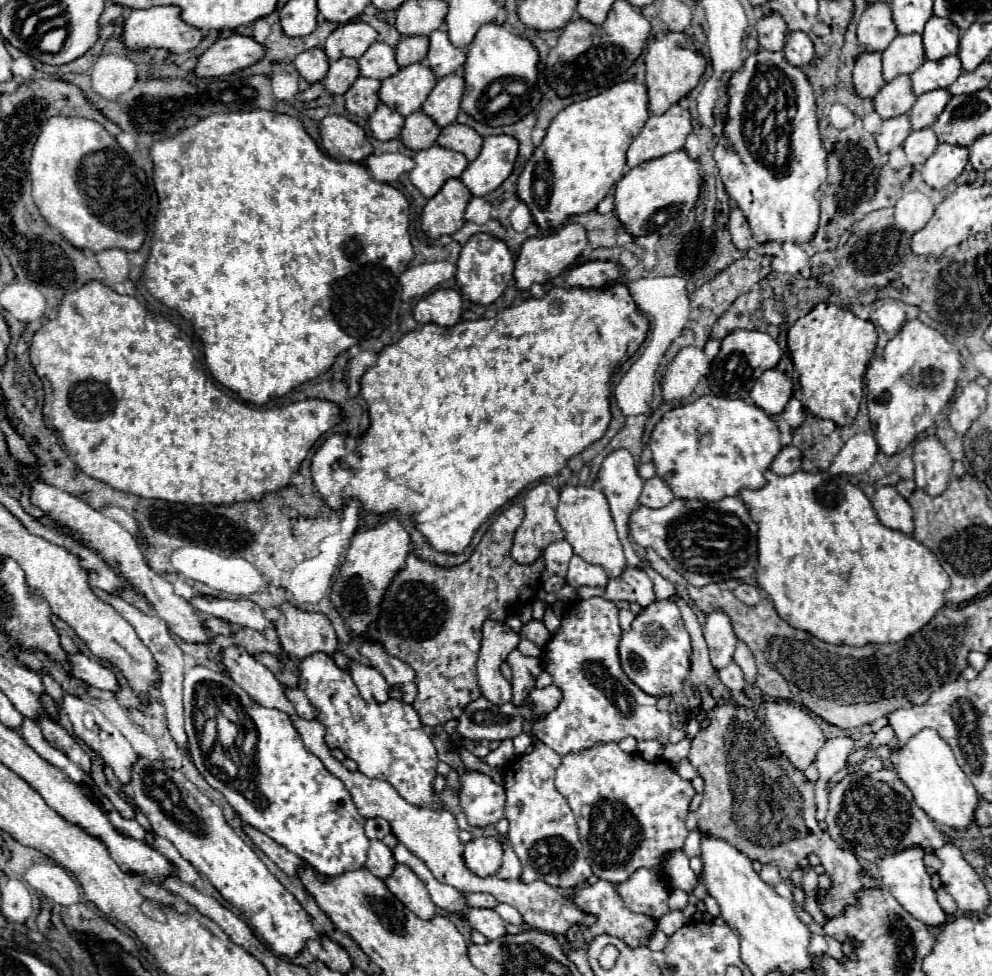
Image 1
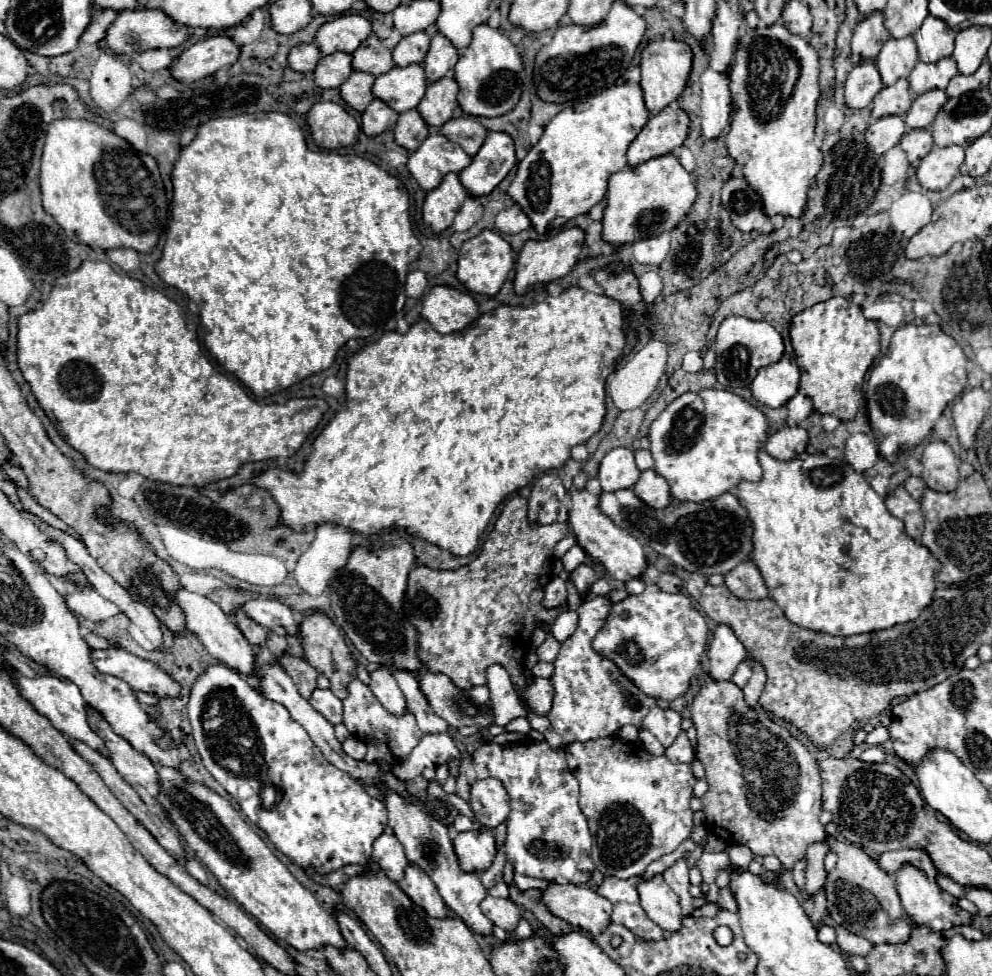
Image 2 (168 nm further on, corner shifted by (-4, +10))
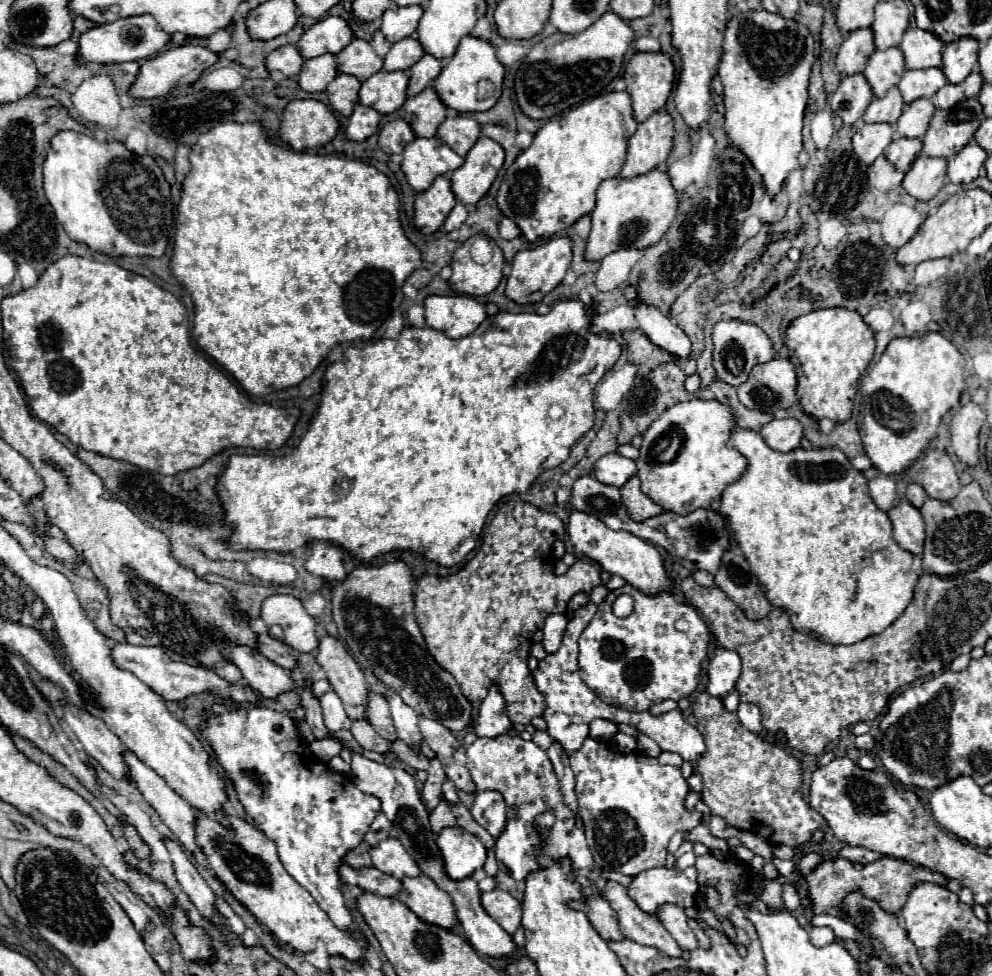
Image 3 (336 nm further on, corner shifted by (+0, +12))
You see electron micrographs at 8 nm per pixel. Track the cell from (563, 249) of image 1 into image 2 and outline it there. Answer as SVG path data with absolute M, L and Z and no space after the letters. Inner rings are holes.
M579 227L563 229L563 231L559 231L547 239L537 239L537 241L529 239L517 257L515 291L519 295L523 295L523 293L531 291L537 283L549 283L549 281L555 281L559 277L565 277L573 269L573 265L577 263L583 243L585 243L585 233Z

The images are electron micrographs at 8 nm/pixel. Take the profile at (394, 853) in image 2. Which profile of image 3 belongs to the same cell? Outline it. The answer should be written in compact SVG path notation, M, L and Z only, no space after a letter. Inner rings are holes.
M385 839L381 841L377 847L371 849L371 857L373 857L373 865L383 871L393 875L395 879L403 879L403 877L419 877L421 869L419 865L415 865L413 857L407 853L407 849L403 849L399 839Z

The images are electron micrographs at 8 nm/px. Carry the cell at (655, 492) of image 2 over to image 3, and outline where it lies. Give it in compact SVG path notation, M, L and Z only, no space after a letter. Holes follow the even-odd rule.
M633 475L623 487L621 487L621 501L633 521L645 521L649 517L661 515L663 509L653 503L645 493L641 493L641 481L637 475Z

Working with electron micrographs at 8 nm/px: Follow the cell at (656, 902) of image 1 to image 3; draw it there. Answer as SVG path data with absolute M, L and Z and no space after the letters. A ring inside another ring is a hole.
M663 905L663 907L659 907L657 915L659 915L663 927L673 935L673 939L679 943L681 949L693 951L699 947L699 941L697 941L695 933L691 931L683 909L679 909L675 905Z

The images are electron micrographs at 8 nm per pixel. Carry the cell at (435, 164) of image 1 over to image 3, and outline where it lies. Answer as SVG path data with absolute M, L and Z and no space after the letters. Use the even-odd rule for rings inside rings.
M413 139L403 153L401 169L407 177L407 183L415 191L425 191L433 183L435 177L447 175L463 165L463 157L459 157L451 147L447 147L441 139Z

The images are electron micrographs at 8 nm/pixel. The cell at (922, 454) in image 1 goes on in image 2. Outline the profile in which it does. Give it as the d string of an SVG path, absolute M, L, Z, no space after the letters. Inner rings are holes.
M929 441L923 449L923 481L933 491L953 491L959 485L959 457L945 441Z

